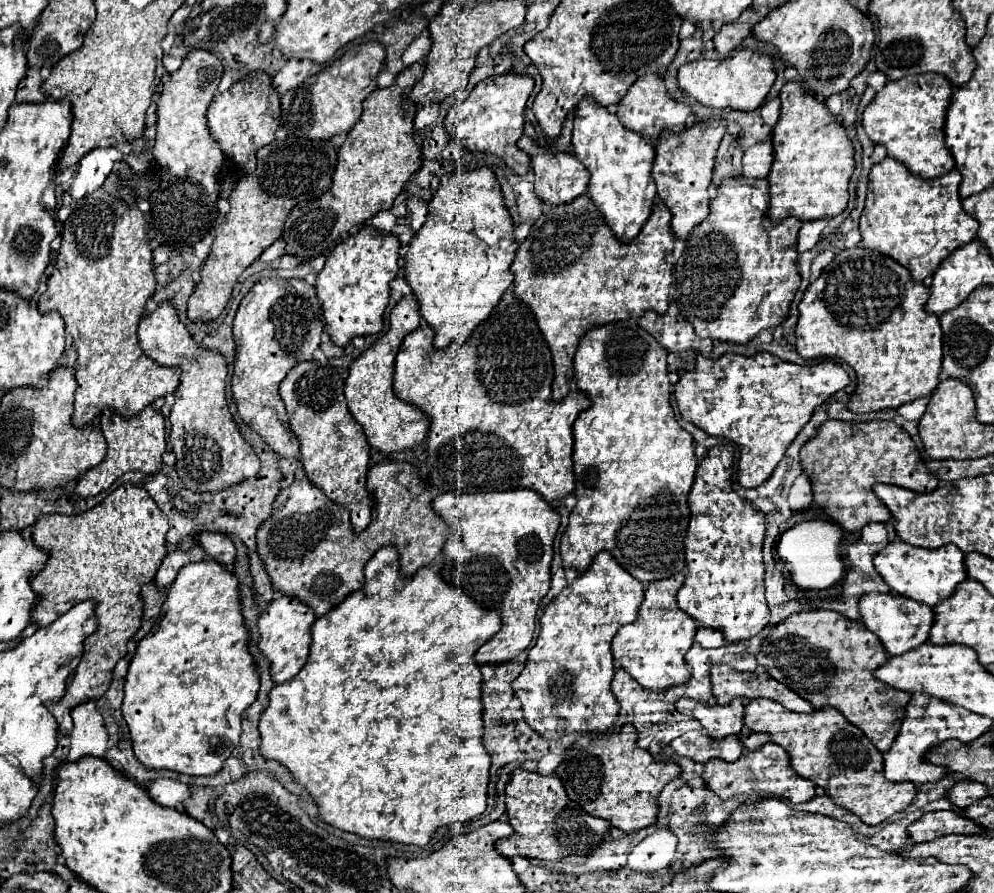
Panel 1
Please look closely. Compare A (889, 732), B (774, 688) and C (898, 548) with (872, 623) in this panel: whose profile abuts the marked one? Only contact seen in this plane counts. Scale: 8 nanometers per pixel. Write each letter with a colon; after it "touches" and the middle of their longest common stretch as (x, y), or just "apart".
A: touches (874, 635)
B: apart
C: touches (912, 599)

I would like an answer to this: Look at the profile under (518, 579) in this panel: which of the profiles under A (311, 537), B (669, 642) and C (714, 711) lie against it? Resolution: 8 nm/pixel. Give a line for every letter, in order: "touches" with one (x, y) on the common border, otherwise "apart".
A: touches (438, 514)
B: apart
C: apart

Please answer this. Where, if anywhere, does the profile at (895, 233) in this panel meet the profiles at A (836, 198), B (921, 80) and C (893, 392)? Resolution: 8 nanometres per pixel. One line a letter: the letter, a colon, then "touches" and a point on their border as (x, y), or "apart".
A: apart
B: touches (914, 172)
C: touches (894, 259)

